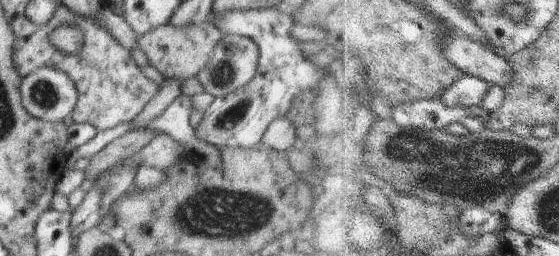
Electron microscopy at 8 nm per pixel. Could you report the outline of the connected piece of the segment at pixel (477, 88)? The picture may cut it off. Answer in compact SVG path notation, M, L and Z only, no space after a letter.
M466 74L438 100L450 108L476 108L482 100L488 98L492 87L493 84L479 76Z

